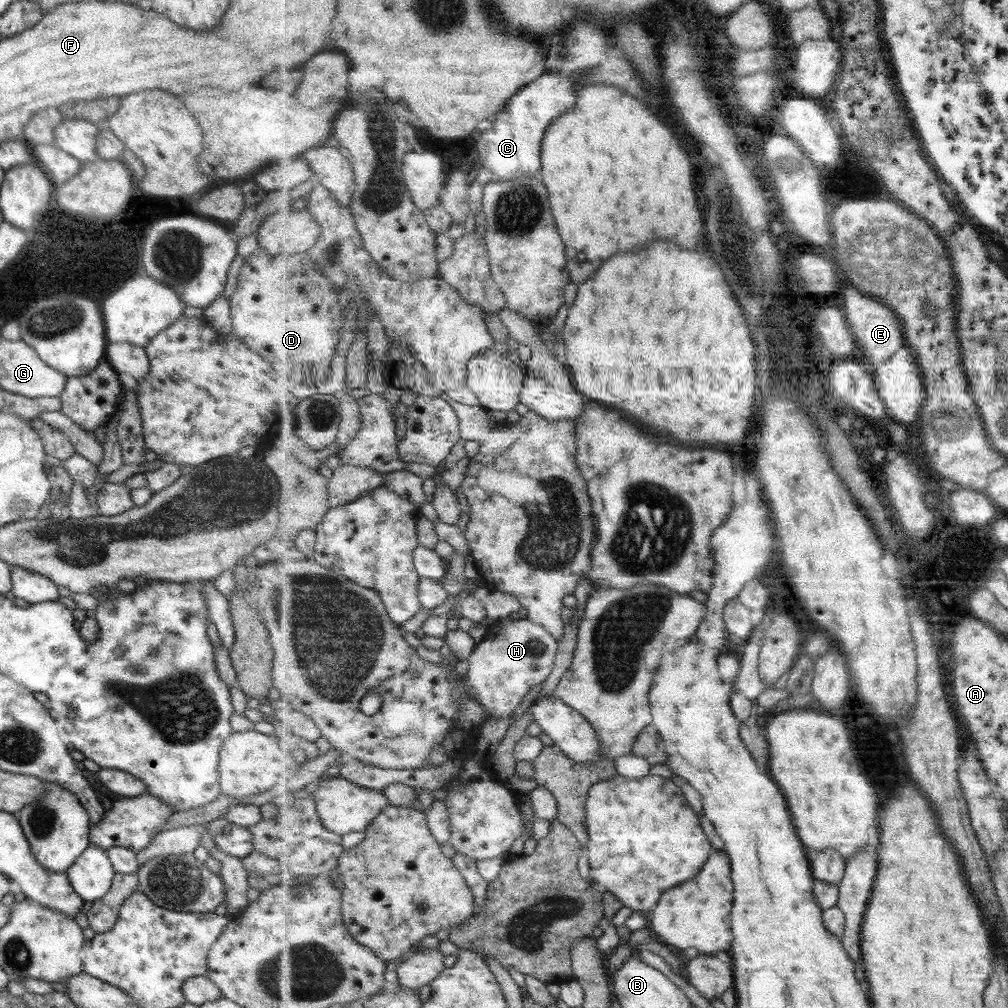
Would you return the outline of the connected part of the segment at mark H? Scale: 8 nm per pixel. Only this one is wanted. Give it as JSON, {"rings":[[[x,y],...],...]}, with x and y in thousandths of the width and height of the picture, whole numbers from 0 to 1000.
{"rings":[[[501,612],[484,620],[482,630],[461,657],[461,669],[486,710],[507,710],[519,690],[531,679],[544,674],[551,661],[555,640],[541,621],[524,613],[506,615]]]}

